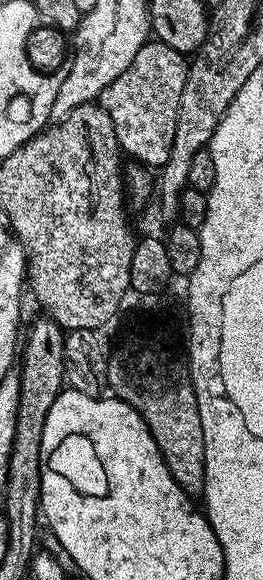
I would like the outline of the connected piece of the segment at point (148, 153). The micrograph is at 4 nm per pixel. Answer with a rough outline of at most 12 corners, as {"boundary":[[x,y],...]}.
{"boundary":[[157,39],[97,99],[143,167],[172,155],[188,61]]}

